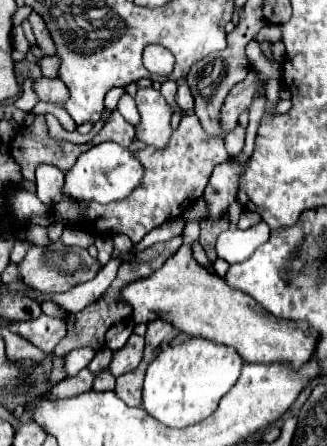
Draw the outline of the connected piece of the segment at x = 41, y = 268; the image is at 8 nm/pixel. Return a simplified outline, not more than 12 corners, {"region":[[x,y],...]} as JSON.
{"region":[[33,246],[19,272],[43,294],[67,292],[101,270],[85,248]]}

